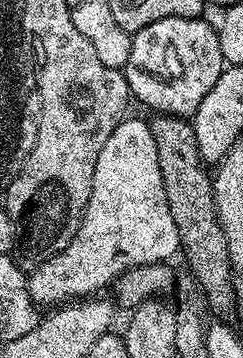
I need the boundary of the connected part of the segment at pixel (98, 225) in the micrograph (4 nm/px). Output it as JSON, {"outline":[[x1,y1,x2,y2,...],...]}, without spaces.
{"outline":[[124,118,117,126,117,130,113,130,113,134,109,134,109,142,105,142,105,146,101,149,101,154,97,154,97,166,93,170,93,190,89,194,89,206,85,206,85,214,81,218,81,226,77,230,77,234,73,238,73,242,69,242,69,246,65,246,65,250,61,254,57,254,53,258,49,258,42,266,32,271,27,276,27,289,31,294,32,300,36,305,53,304,51,306,63,306,68,302,78,301,80,298,91,298,102,290,106,284,114,285,119,277,131,271,132,268,140,268,146,264,161,264,170,261,170,256,180,251,179,235,177,234,177,226,173,222,173,214,169,214,169,206,165,198,165,186,161,178,160,164,156,161,156,147,152,144,152,132,148,121,131,120,132,118]]}

